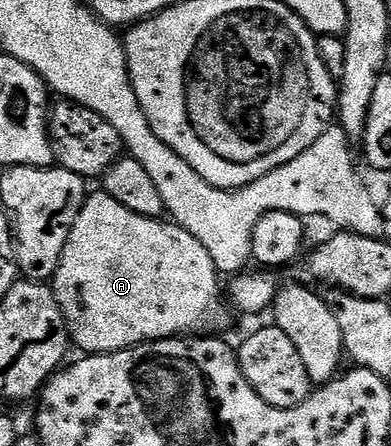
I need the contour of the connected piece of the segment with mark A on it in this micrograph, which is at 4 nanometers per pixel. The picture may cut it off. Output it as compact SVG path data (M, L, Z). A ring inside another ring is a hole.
M102 192L92 193L83 203L81 212L73 224L73 232L69 232L69 240L63 249L59 267L53 279L55 299L59 301L61 312L67 321L69 338L72 343L80 346L80 351L87 354L108 354L114 350L127 350L130 346L142 346L145 342L159 342L162 338L177 338L180 336L203 336L208 332L223 332L227 326L227 314L219 307L219 281L221 275L216 270L209 252L201 248L201 240L193 240L185 228L175 225L163 218L146 218L137 212L129 212L125 204L117 204L113 196Z

